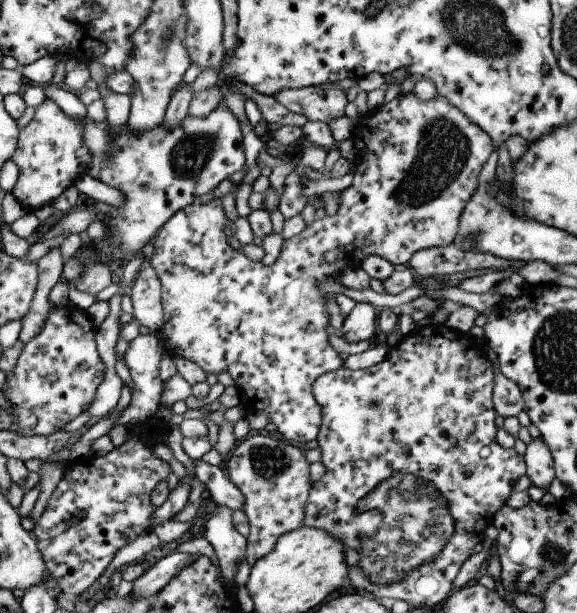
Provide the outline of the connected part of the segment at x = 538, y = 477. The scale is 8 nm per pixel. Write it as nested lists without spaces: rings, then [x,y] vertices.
[[[540,438],[531,439],[526,445],[523,460],[525,465],[525,476],[530,480],[531,485],[544,488],[545,491],[548,492],[549,484],[551,480],[555,478],[555,473],[553,470],[553,459],[546,444]]]

